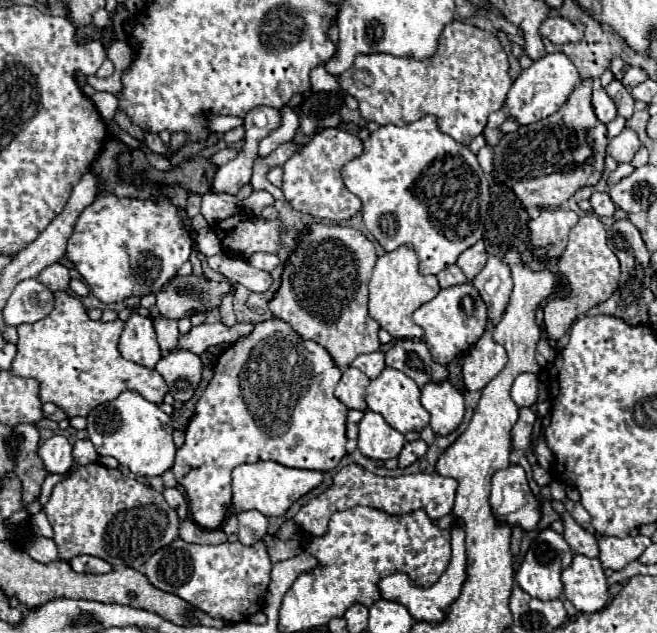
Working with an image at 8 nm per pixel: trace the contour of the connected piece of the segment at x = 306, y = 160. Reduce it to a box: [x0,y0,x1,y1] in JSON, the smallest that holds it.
[283,128,363,222]

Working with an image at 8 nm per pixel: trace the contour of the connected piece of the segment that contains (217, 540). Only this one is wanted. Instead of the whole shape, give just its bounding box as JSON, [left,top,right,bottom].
[179,518,227,544]

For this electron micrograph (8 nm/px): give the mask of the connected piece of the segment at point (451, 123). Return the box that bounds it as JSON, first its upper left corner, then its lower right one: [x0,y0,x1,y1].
[337,20,513,146]

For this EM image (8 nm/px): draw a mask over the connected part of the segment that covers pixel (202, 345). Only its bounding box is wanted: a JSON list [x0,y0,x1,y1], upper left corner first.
[179,322,253,354]

